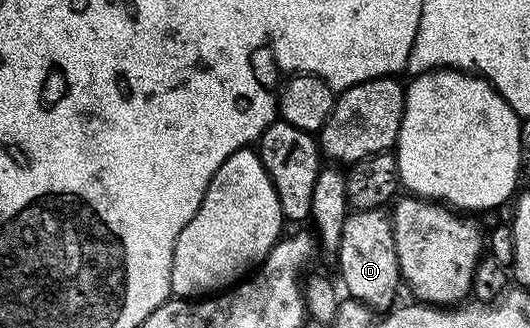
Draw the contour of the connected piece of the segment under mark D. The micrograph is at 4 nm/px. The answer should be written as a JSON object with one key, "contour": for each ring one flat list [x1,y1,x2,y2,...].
{"contour":[[382,209,357,210,348,213,345,228,341,232,339,278,346,293,363,302,372,312,386,312,396,305,395,297,401,287,401,275,397,264,397,248,393,240,390,217]]}

